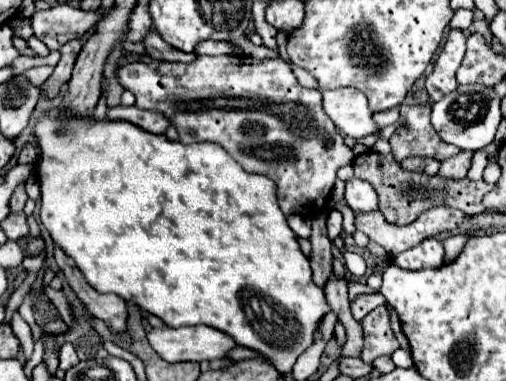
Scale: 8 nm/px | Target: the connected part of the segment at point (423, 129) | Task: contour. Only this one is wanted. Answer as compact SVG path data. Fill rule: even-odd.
M401 105L401 117L407 121L407 127L397 129L389 139L393 157L397 161L403 161L405 157L433 157L437 161L443 161L459 153L457 147L447 145L439 139L431 127L429 113L429 107Z

